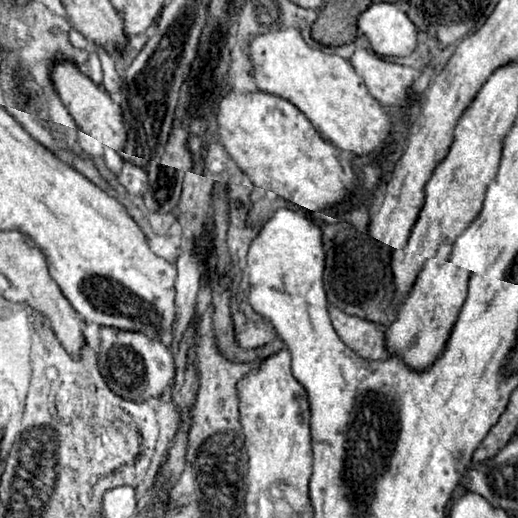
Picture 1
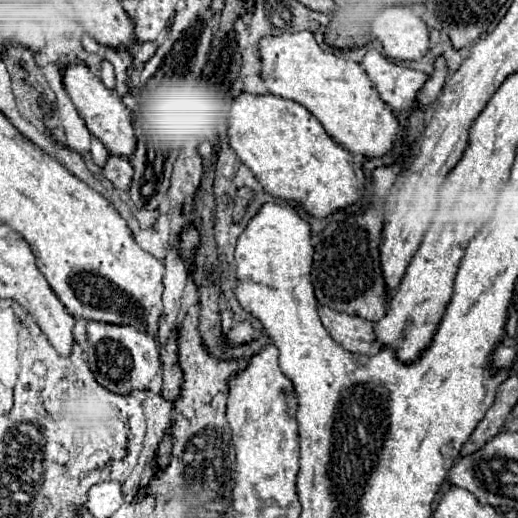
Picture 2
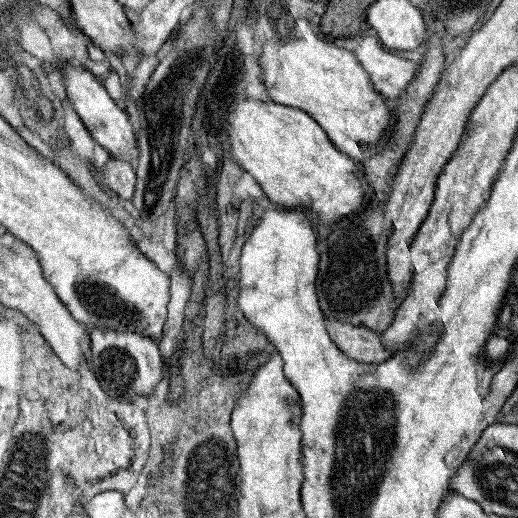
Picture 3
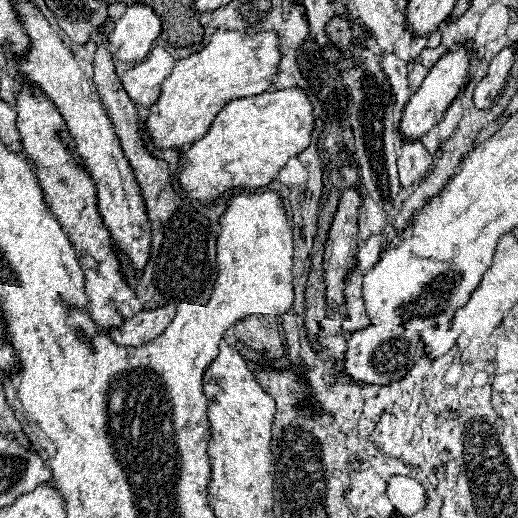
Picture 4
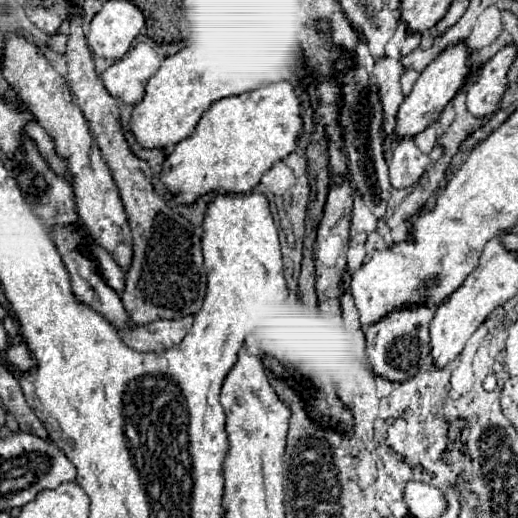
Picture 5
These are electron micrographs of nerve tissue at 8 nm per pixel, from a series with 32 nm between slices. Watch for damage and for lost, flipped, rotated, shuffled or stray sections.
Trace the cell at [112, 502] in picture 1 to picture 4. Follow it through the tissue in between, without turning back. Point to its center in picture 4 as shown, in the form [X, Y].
[407, 496]

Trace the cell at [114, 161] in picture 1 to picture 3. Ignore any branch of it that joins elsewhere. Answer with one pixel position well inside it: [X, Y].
[101, 157]

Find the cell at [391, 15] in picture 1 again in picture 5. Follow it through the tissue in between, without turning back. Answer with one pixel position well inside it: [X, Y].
[114, 28]

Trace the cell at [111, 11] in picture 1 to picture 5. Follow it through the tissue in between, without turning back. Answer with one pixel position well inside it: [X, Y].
[428, 0]

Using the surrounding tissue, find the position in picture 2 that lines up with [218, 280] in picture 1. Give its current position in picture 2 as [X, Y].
[206, 275]

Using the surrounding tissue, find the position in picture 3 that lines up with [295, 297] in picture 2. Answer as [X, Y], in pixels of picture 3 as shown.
[300, 306]

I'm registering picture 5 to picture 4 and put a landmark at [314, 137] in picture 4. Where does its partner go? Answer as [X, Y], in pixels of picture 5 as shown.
[298, 140]

